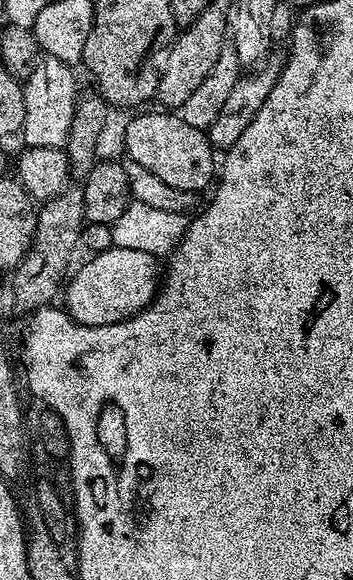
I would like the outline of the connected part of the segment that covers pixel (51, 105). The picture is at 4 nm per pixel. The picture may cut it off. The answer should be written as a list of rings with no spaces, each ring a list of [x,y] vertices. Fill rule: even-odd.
[[[48,55],[40,58],[43,67],[39,71],[33,69],[35,79],[29,77],[22,84],[24,93],[24,123],[21,138],[31,149],[39,147],[62,148],[67,141],[67,134],[71,132],[73,117],[75,116],[75,75],[68,64],[57,61],[57,57]]]

